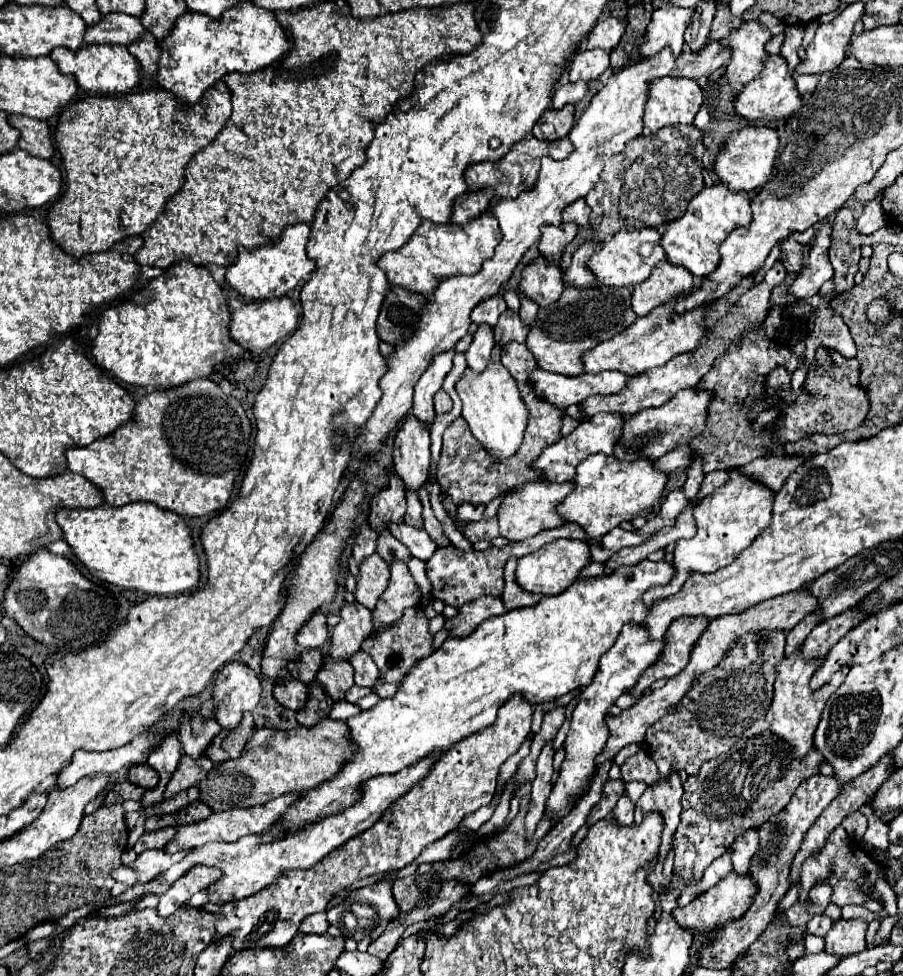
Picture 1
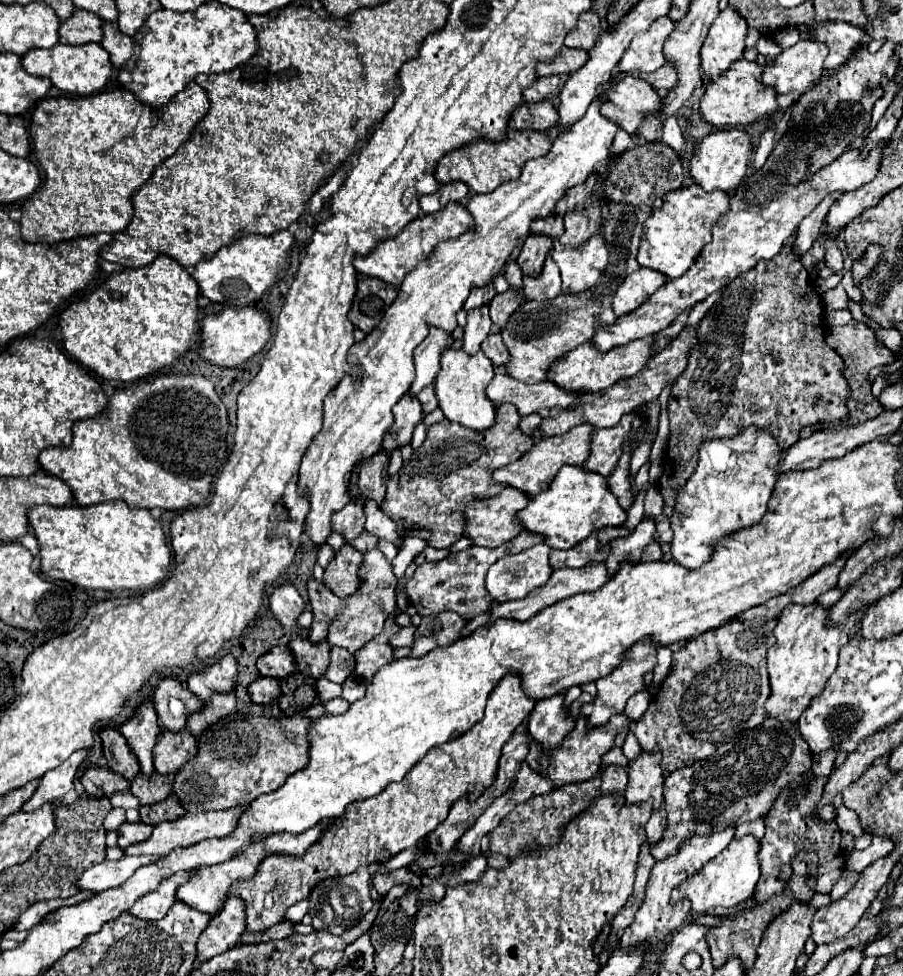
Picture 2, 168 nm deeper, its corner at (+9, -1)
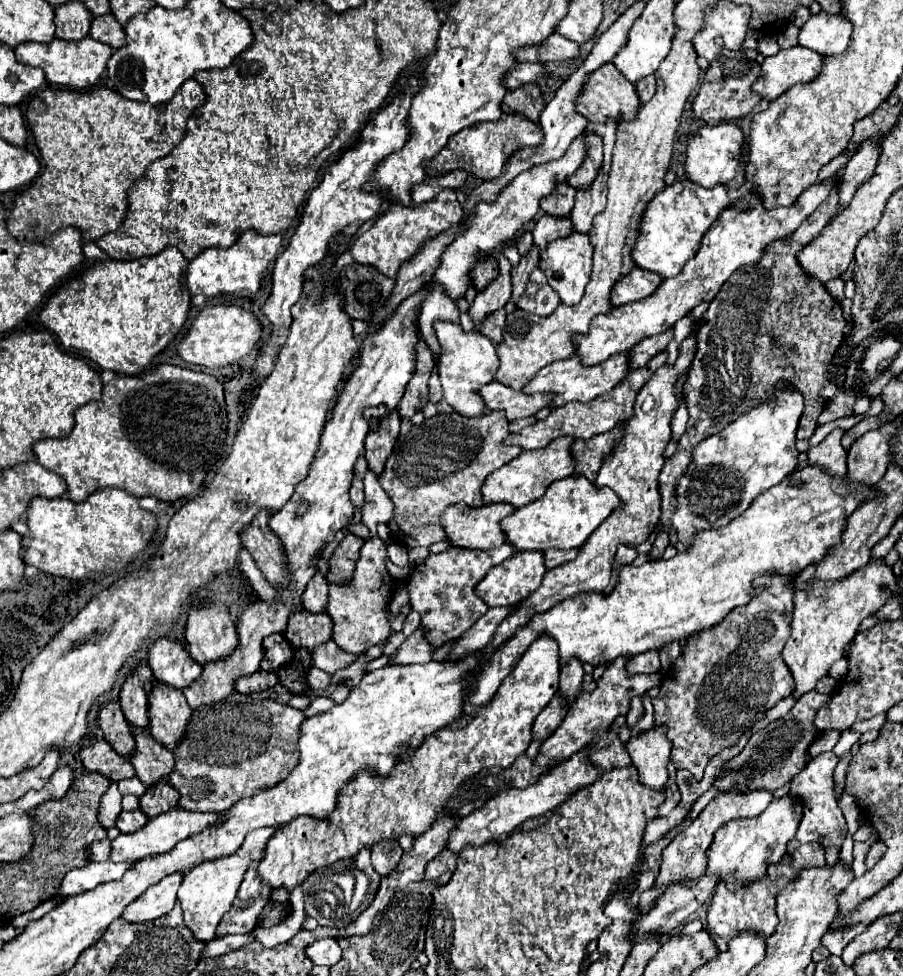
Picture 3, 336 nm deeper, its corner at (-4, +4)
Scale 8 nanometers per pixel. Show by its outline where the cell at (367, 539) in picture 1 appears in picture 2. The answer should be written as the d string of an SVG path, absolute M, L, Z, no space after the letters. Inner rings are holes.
M350 499L350 503L332 517L332 531L340 533L346 539L346 543L350 543L364 531L362 525L364 525L364 513L362 503L358 499Z

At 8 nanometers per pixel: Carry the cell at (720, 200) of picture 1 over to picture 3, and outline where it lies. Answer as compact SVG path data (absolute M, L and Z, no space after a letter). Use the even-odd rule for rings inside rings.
M677 180L661 190L651 204L647 204L645 218L641 222L641 236L637 238L633 250L633 260L639 264L639 268L659 272L663 278L677 276L683 270L683 264L695 256L703 234L727 204L729 196L725 186L703 188L691 180Z

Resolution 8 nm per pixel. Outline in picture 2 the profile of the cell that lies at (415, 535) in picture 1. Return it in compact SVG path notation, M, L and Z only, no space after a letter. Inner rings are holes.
M366 501L364 503L364 515L366 515L366 523L364 523L364 531L374 533L380 539L392 541L394 545L402 545L402 539L398 537L398 527L394 525L394 521L390 521L378 507L376 501Z

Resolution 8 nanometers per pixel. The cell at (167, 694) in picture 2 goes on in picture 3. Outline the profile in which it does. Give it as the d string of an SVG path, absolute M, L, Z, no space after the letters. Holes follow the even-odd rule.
M159 640L157 644L149 646L147 662L159 682L177 690L183 690L187 688L187 684L193 684L203 670L195 660L191 660L183 646L169 640Z

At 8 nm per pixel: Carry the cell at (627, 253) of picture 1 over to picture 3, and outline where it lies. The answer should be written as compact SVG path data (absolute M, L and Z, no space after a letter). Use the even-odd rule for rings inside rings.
M571 232L567 238L559 238L551 242L543 252L541 252L541 262L539 268L547 274L549 284L553 290L559 294L563 304L577 304L583 296L583 290L589 282L591 276L591 260L593 260L593 244L589 240L589 234L579 234Z

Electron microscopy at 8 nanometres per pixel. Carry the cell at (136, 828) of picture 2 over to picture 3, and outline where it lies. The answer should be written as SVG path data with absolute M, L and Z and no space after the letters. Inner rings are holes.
M123 810L117 818L117 828L125 834L131 834L131 832L137 832L139 828L143 828L147 824L147 820L149 818L141 810L137 810L137 812L125 812Z

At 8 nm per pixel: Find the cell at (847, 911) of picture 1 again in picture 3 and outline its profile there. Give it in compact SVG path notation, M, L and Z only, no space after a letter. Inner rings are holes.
M855 924L855 926L845 928L845 932L831 932L831 930L829 930L829 932L823 936L823 942L821 942L821 944L825 944L831 954L837 954L837 956L839 956L839 954L843 952L843 948L845 948L855 936L861 934L861 928L865 928L865 926L863 926L863 924Z

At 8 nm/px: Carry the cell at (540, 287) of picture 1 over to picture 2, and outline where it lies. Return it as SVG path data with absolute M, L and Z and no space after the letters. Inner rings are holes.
M528 235L528 239L524 241L524 247L518 255L518 265L522 269L522 273L538 273L538 269L542 269L546 255L550 253L550 249L554 247L552 239L546 235Z

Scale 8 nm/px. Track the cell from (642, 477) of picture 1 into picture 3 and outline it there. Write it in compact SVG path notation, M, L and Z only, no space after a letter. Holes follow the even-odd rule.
M567 476L551 484L539 500L517 508L501 522L501 528L507 534L507 542L511 542L517 550L569 550L583 546L591 532L621 504L623 502L615 496L615 492L611 492L611 488L599 488L581 476Z

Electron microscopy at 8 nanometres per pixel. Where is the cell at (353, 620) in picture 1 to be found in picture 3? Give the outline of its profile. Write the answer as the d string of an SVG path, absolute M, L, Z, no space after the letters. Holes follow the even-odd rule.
M325 560L319 562L317 566L317 574L313 576L311 584L307 584L305 592L303 592L303 606L309 612L325 612L327 608L327 588L329 588L329 580L327 580L327 568L329 564Z

